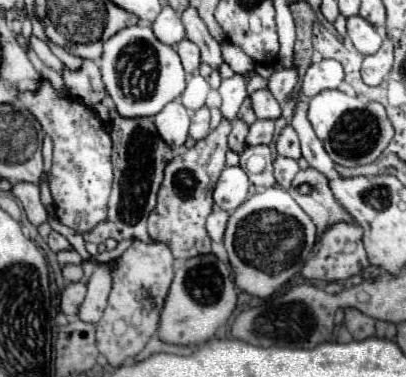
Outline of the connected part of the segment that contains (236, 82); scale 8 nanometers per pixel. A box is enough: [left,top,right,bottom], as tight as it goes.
[218,74,248,120]

